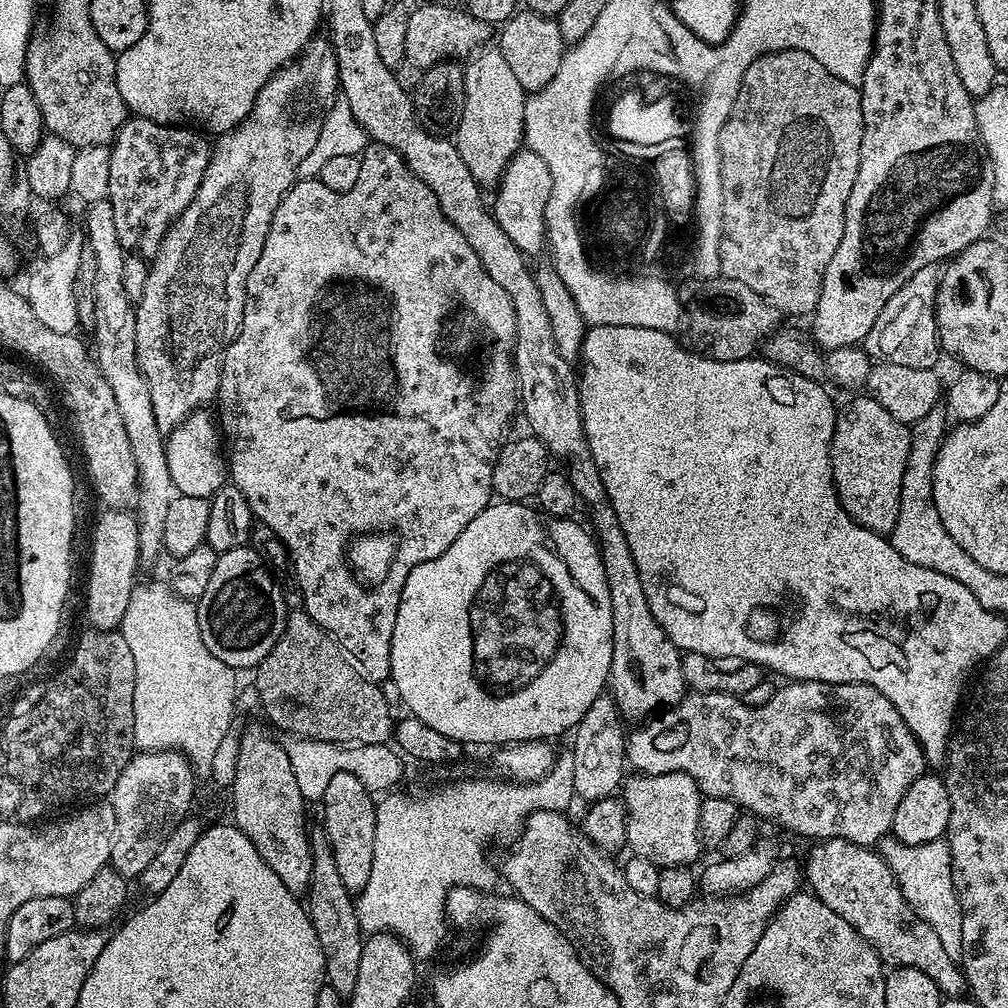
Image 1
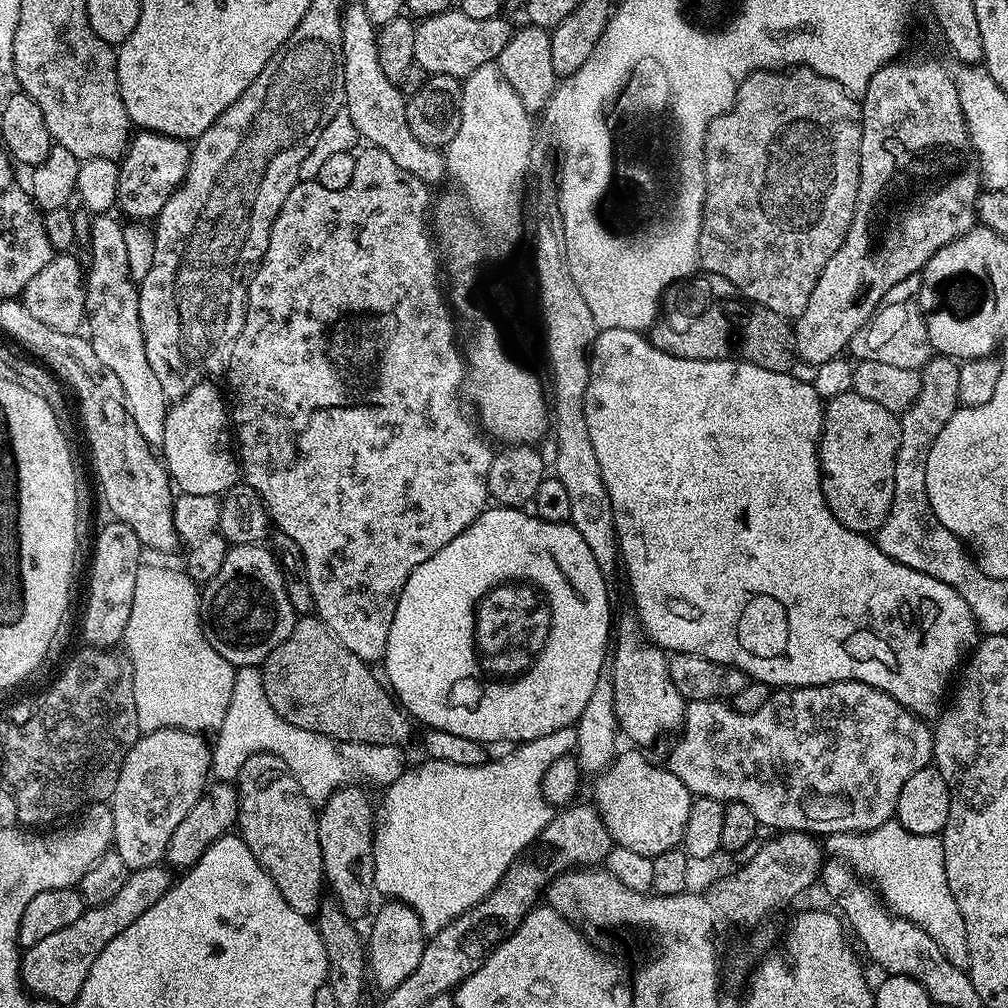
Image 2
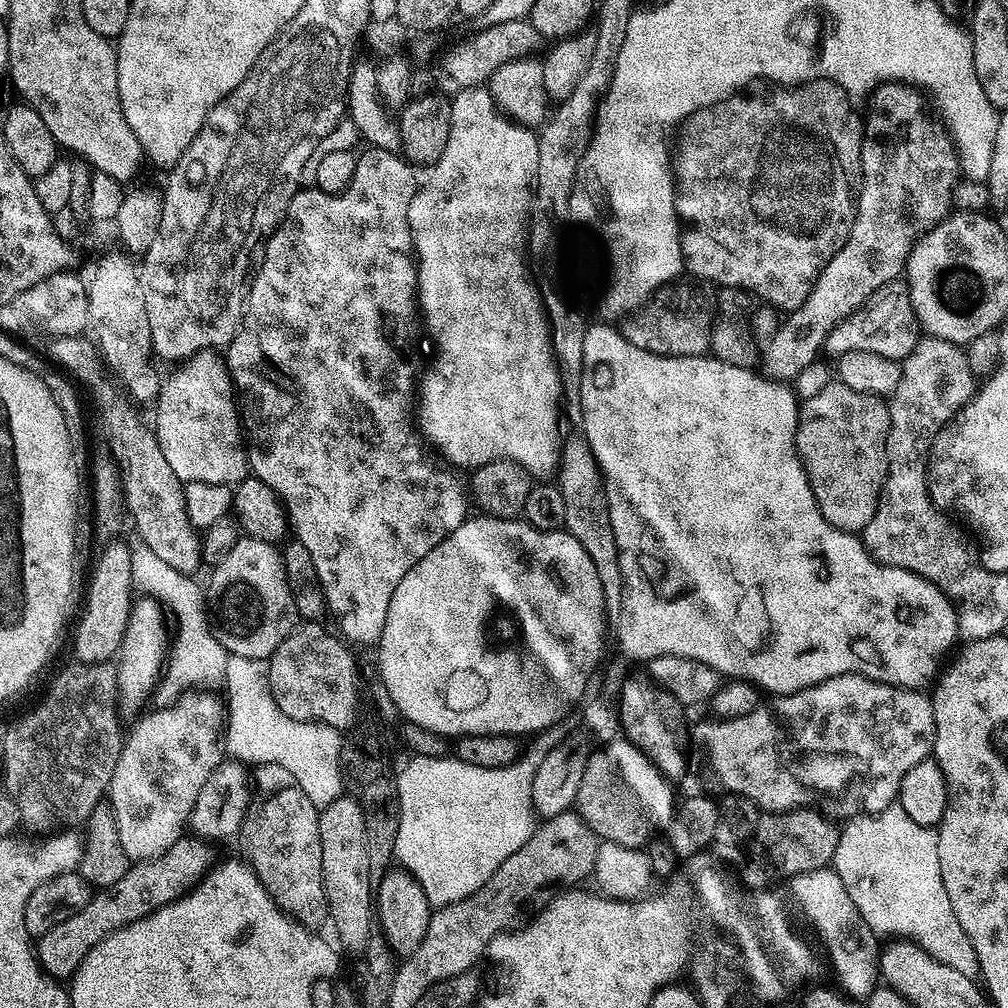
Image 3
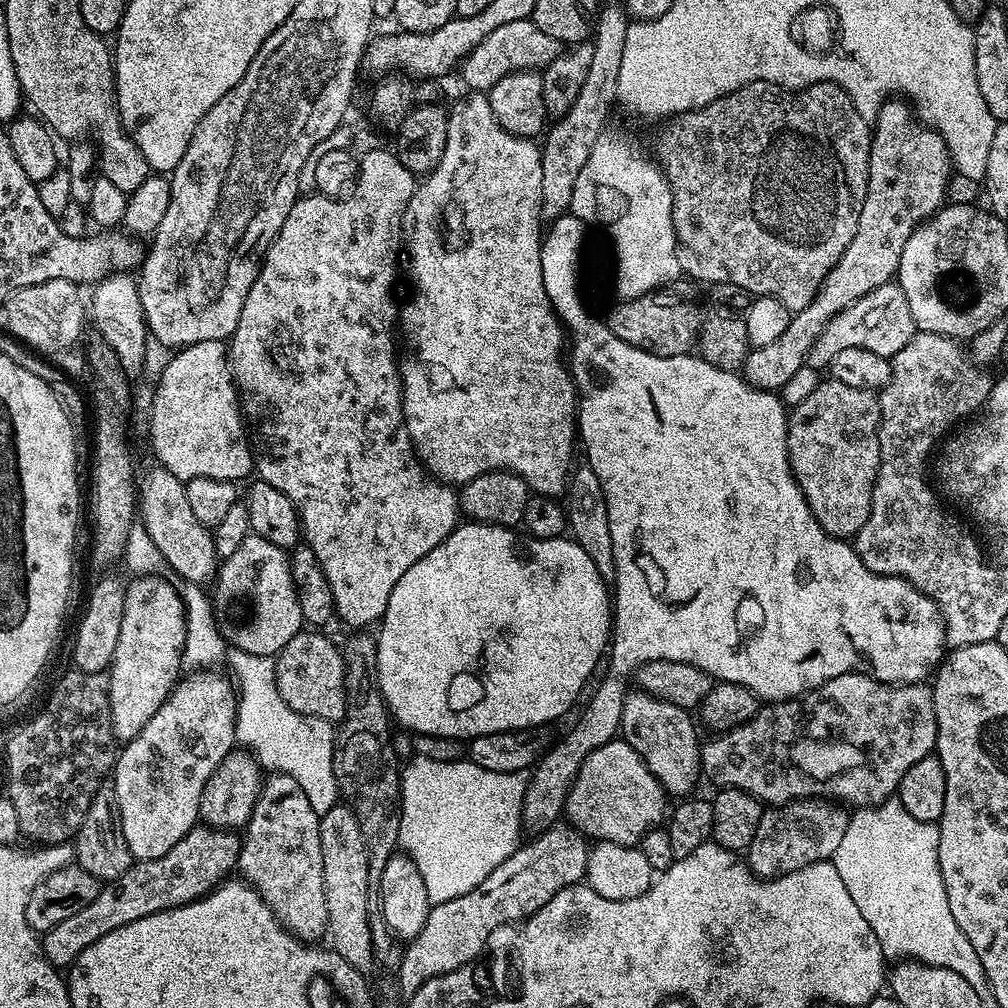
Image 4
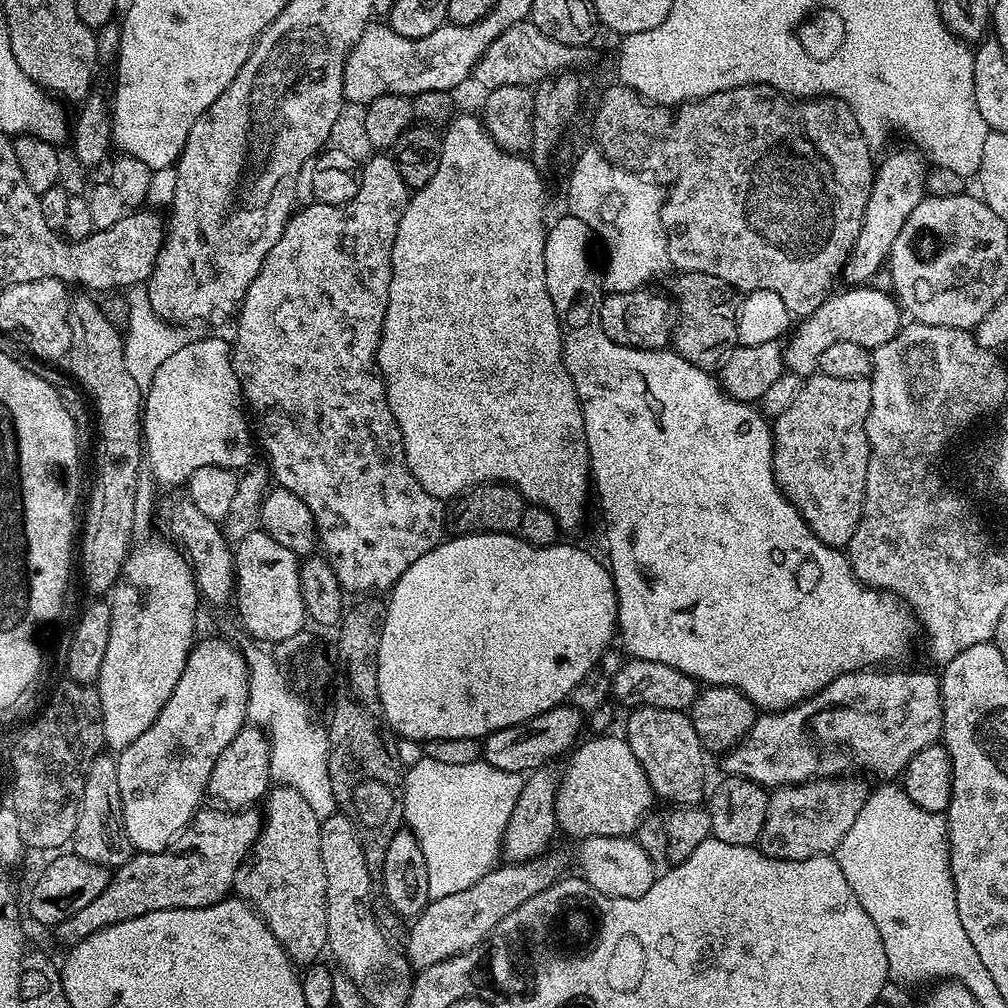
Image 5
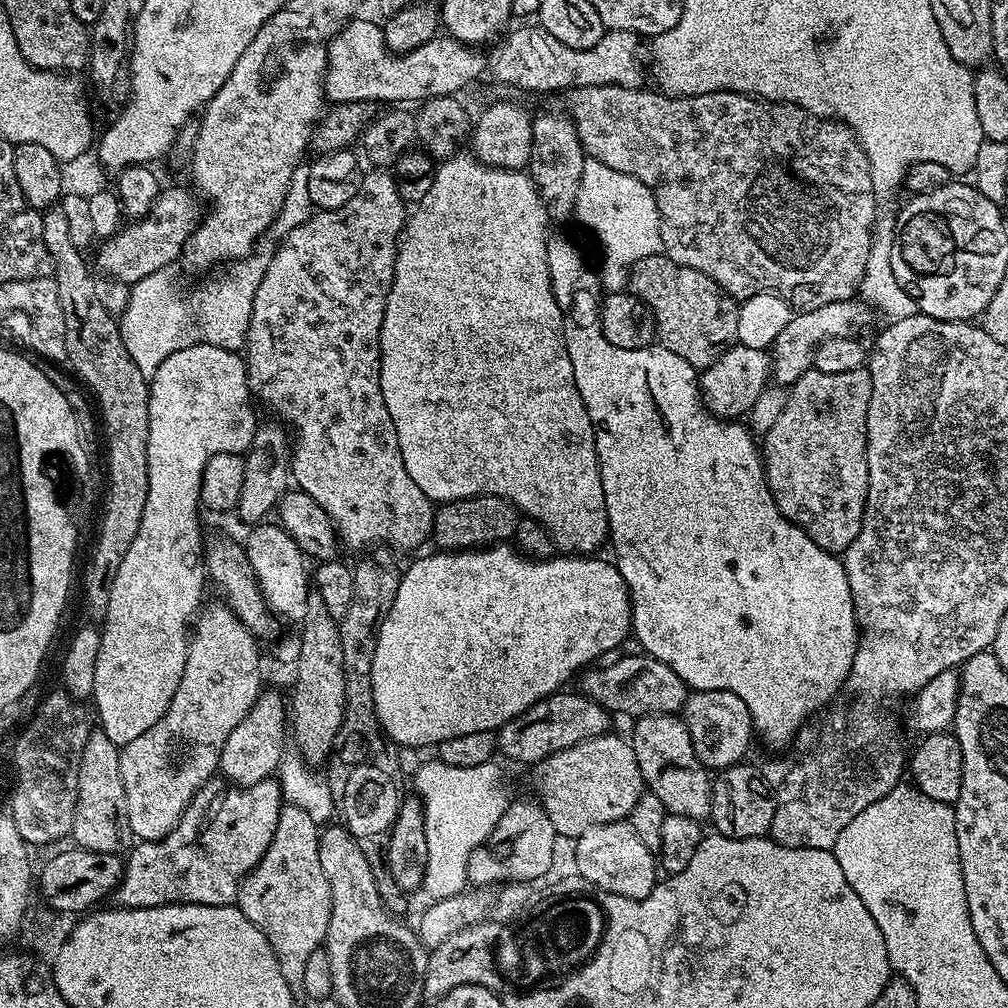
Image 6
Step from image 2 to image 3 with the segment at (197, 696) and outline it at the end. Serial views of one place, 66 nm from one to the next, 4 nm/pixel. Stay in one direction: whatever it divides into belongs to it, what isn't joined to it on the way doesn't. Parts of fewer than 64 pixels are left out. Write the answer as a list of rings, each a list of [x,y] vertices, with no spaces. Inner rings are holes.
[[[141,542],[131,545],[131,578],[139,591],[141,588],[162,602],[172,612],[176,622],[176,632],[174,628],[164,671],[154,694],[158,702],[156,704],[162,708],[169,707],[186,693],[219,689],[225,680],[229,655],[209,628],[206,594],[201,583],[199,586],[195,577],[165,564],[151,548]]]

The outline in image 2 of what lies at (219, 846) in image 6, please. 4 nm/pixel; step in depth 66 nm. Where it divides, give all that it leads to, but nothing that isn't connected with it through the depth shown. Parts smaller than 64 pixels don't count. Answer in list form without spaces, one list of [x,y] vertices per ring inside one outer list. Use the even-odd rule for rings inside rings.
[[[160,864],[129,871],[122,890],[118,890],[110,902],[85,907],[84,913],[70,922],[66,930],[57,930],[55,934],[42,938],[42,942],[34,942],[34,946],[23,949],[20,957],[21,984],[33,997],[52,1000],[58,1006],[75,1005],[94,958],[106,950],[106,942],[114,942],[114,938],[122,934],[130,922],[138,922],[138,918],[142,918],[142,914],[146,914],[146,910],[150,910],[158,898],[168,893],[174,883],[171,874],[167,867]]]

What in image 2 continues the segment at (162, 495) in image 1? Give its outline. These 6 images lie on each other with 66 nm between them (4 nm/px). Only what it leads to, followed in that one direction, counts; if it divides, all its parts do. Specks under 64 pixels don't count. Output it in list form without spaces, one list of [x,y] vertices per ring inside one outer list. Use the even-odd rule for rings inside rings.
[[[99,213],[92,220],[88,247],[92,252],[85,275],[84,308],[86,326],[94,354],[109,367],[122,383],[124,401],[131,417],[146,442],[161,447],[164,438],[168,397],[154,368],[146,358],[145,336],[142,334],[140,295],[137,283],[130,277],[124,229],[111,213]]]

